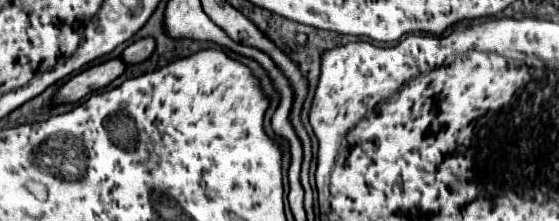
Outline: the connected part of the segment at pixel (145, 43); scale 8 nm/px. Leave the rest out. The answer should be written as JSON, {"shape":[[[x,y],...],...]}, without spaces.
{"shape":[[[142,38],[142,40],[136,40],[134,44],[130,44],[124,52],[122,52],[122,60],[126,64],[136,64],[136,62],[144,62],[156,48],[156,42],[154,38]]]}

